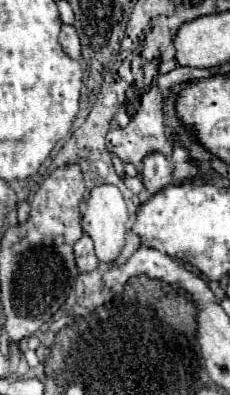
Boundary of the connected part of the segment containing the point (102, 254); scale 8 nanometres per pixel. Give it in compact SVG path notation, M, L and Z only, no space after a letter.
M100 185L90 193L88 199L88 209L82 217L82 227L84 233L90 235L90 239L94 241L96 247L96 257L100 263L112 263L120 257L124 245L126 245L126 233L128 233L128 211L126 211L126 203L122 199L122 193L118 191L118 187L114 185Z

